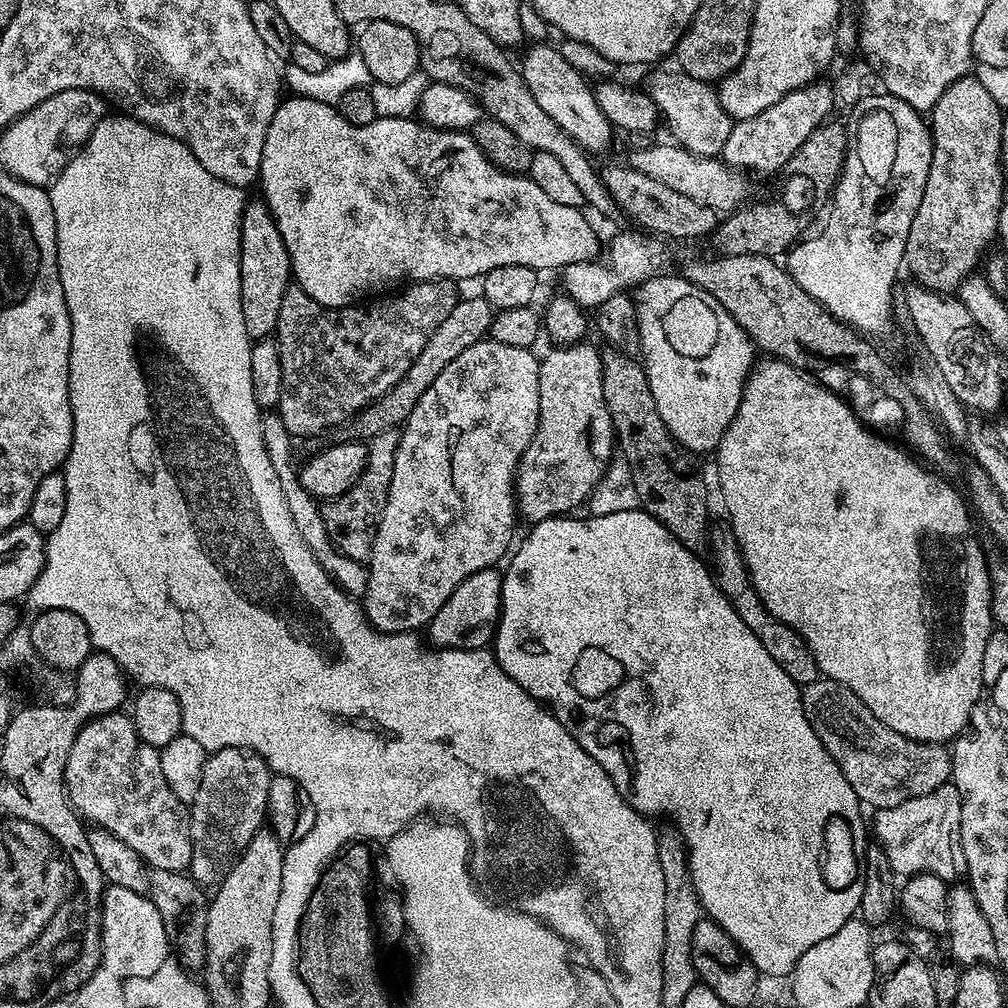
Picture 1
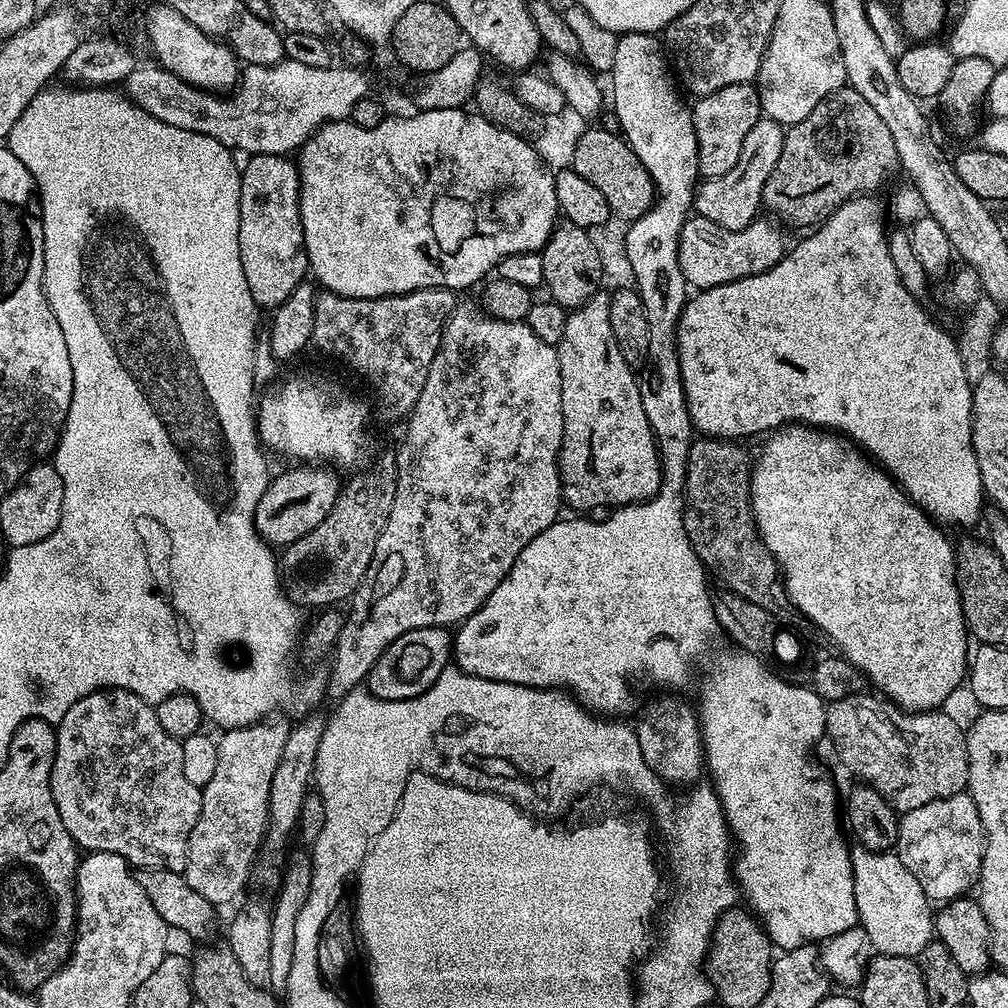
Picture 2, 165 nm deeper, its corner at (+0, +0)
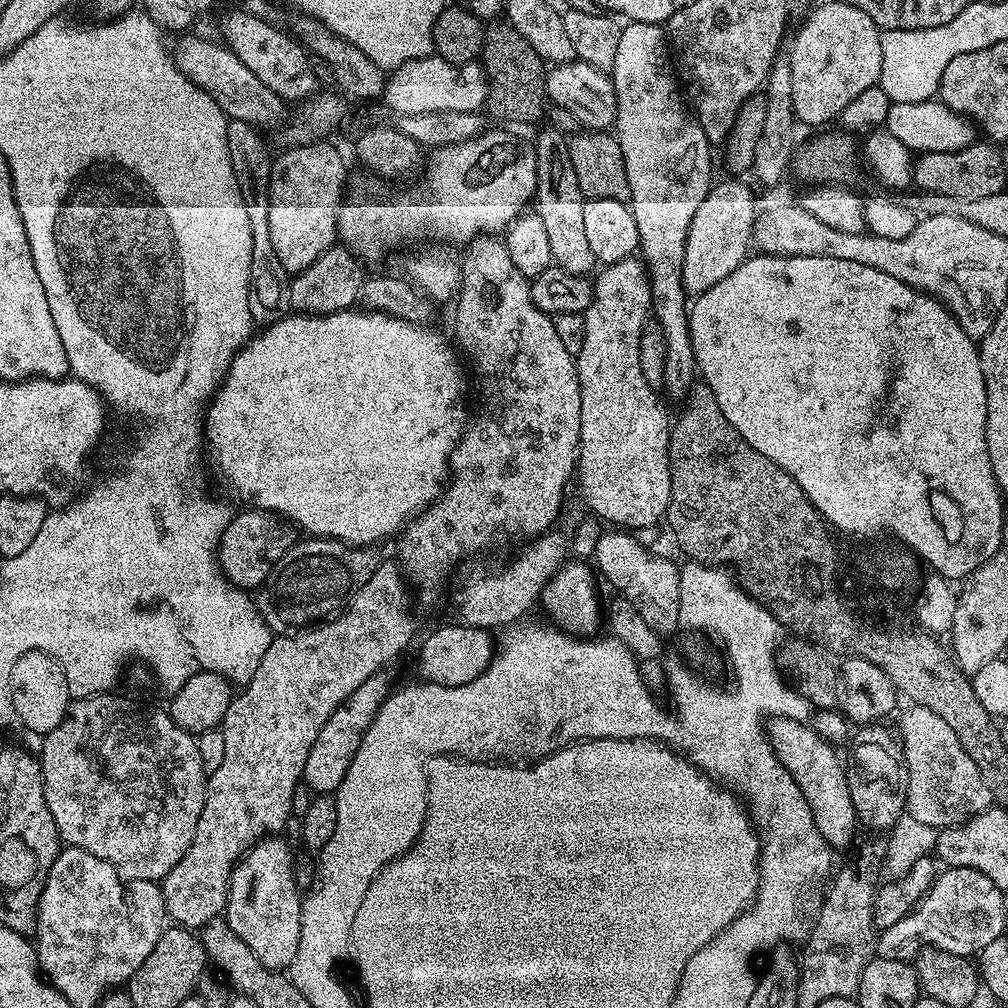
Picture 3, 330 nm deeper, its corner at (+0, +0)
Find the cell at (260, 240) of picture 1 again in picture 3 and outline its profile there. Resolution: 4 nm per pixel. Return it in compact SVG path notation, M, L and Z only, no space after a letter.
M313 142L310 144L298 144L289 147L289 152L277 155L272 162L272 177L270 178L270 242L274 245L274 251L282 262L287 272L295 274L306 270L317 260L327 248L337 243L338 214L340 206L346 199L344 183L348 180L348 168L344 165L344 156L335 148L332 142Z

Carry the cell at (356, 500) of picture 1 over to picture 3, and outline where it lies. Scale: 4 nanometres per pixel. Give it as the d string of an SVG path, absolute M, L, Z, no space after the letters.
M301 539L273 566L259 589L255 601L260 617L276 636L287 636L293 630L327 621L341 611L339 600L351 598L380 569L382 557L376 551L372 546L353 546L340 540Z

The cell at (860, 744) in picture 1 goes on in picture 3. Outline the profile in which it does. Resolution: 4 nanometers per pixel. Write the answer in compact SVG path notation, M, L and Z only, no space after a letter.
M913 707L911 711L901 718L900 728L898 727L900 747L904 750L904 765L908 768L907 815L918 822L926 823L927 826L943 830L953 828L955 824L964 824L971 816L977 816L993 807L992 795L990 790L986 790L986 782L982 782L982 774L978 774L978 766L974 766L970 754L962 750L962 742L958 742L954 730L950 730L950 726L946 726L945 720L938 718L934 710Z

